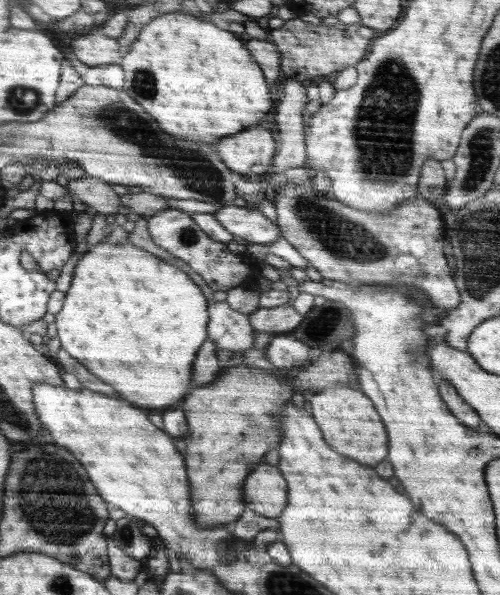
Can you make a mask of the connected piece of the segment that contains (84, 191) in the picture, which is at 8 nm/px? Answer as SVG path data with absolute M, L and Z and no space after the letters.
M84 177L72 180L68 186L77 198L79 197L85 204L92 206L99 214L117 214L119 209L122 208L122 196L113 189L113 184L107 183L107 181L101 178Z

